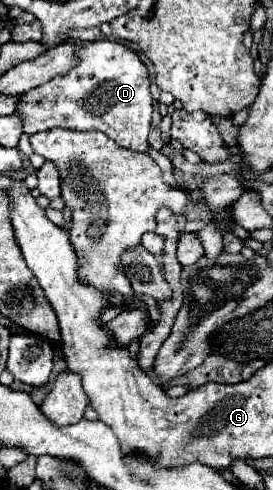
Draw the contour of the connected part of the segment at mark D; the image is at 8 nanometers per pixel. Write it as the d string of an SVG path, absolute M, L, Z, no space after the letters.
M95 40L81 44L79 64L65 76L37 86L23 94L17 108L23 118L25 134L45 132L53 128L91 132L99 130L113 138L119 146L133 152L147 150L147 134L151 128L153 96L149 90L149 70L135 50L113 42Z

